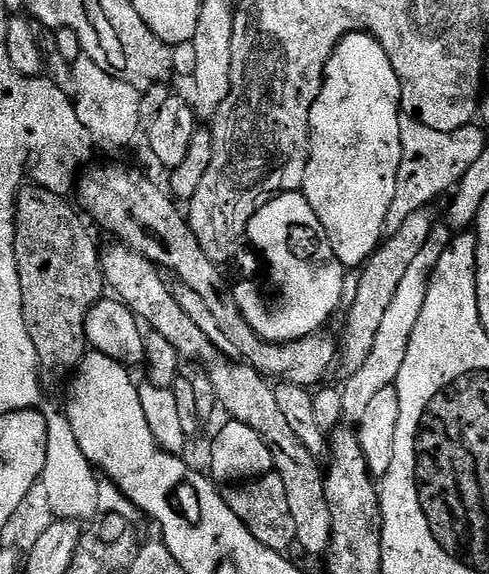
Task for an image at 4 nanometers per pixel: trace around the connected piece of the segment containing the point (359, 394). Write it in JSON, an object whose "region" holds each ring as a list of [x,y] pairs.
{"region":[[[440,225],[433,226],[426,245],[422,245],[422,253],[414,257],[406,277],[402,277],[402,285],[398,285],[398,293],[394,293],[394,301],[390,301],[386,309],[386,318],[378,329],[370,355],[366,357],[365,364],[358,371],[347,376],[346,385],[343,384],[343,422],[345,424],[358,425],[363,414],[366,413],[367,406],[374,401],[375,394],[395,384],[398,369],[402,369],[402,361],[410,345],[410,333],[414,333],[414,325],[418,325],[418,317],[422,314],[422,305],[426,305],[428,282],[438,265],[438,257],[442,257],[448,242],[453,237],[453,232],[448,232],[446,228]]]}

